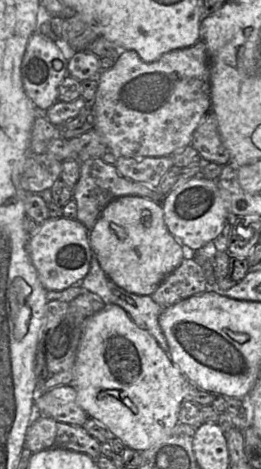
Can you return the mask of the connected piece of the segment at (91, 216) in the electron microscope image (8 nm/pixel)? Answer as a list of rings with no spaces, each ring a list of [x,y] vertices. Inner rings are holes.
[[[91,158],[80,162],[80,177],[73,189],[73,200],[77,204],[77,220],[91,231],[99,219],[104,208],[113,200],[123,196],[140,196],[162,204],[166,195],[162,195],[157,188],[150,187],[144,183],[132,181],[121,176],[114,165],[106,164],[102,158]]]

